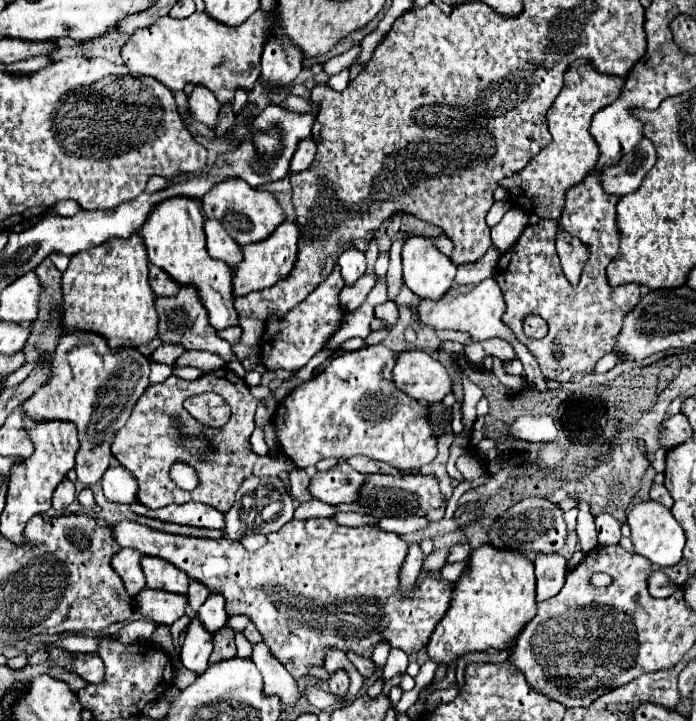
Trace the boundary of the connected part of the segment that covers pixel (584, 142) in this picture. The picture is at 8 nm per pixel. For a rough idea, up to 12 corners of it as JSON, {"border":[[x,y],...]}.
{"border":[[569,67],[547,113],[553,141],[501,183],[513,205],[561,215],[601,155],[589,131],[625,77]]}

